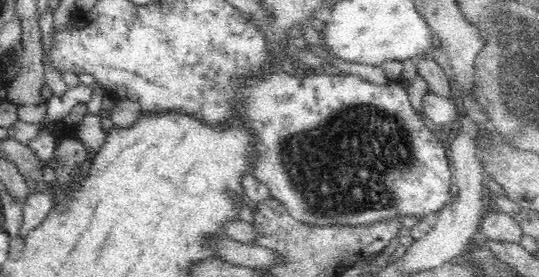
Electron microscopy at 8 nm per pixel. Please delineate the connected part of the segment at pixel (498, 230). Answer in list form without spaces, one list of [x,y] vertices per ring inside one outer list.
[[[487,208],[483,217],[480,231],[484,237],[496,242],[512,242],[518,244],[523,235],[521,227],[512,219],[512,216],[504,212],[493,212]]]

